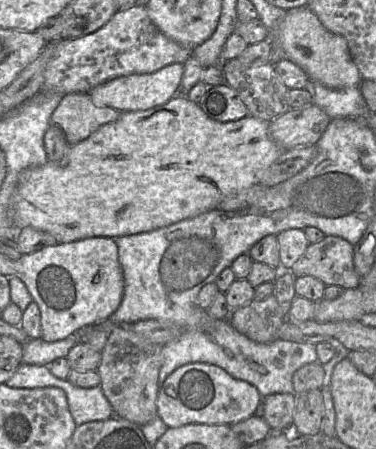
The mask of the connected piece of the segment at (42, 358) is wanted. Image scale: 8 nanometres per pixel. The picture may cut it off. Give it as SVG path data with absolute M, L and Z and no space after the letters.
M76 334L57 342L47 342L41 338L28 339L23 343L22 363L46 366L57 358L66 358L78 342Z

